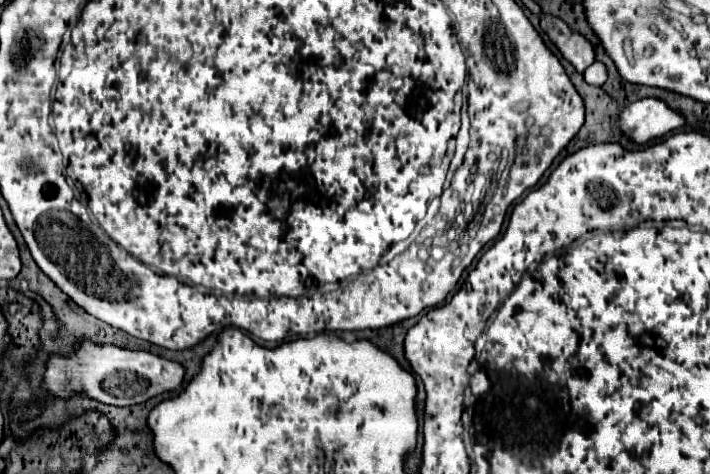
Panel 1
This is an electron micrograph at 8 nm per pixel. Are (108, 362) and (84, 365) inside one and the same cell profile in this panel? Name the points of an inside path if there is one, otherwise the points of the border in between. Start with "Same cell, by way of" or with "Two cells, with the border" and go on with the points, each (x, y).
Same cell, by way of (96, 368)

